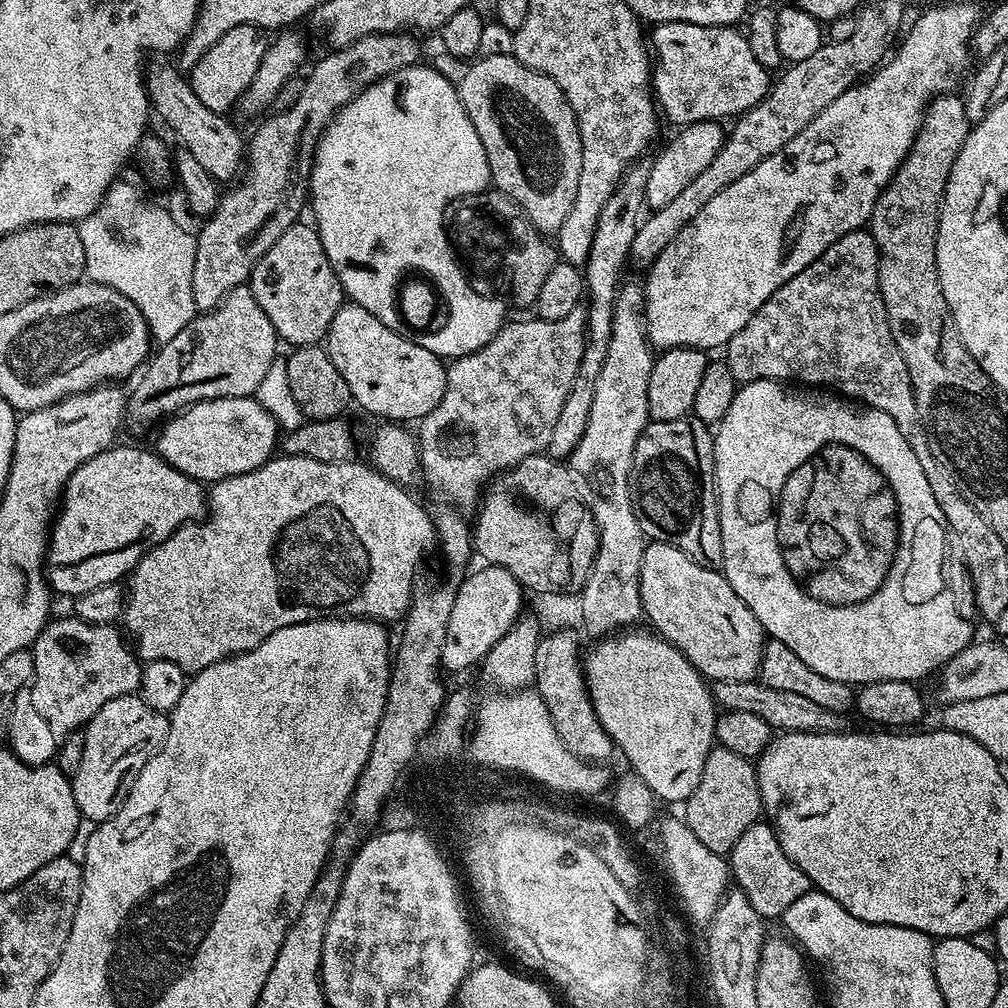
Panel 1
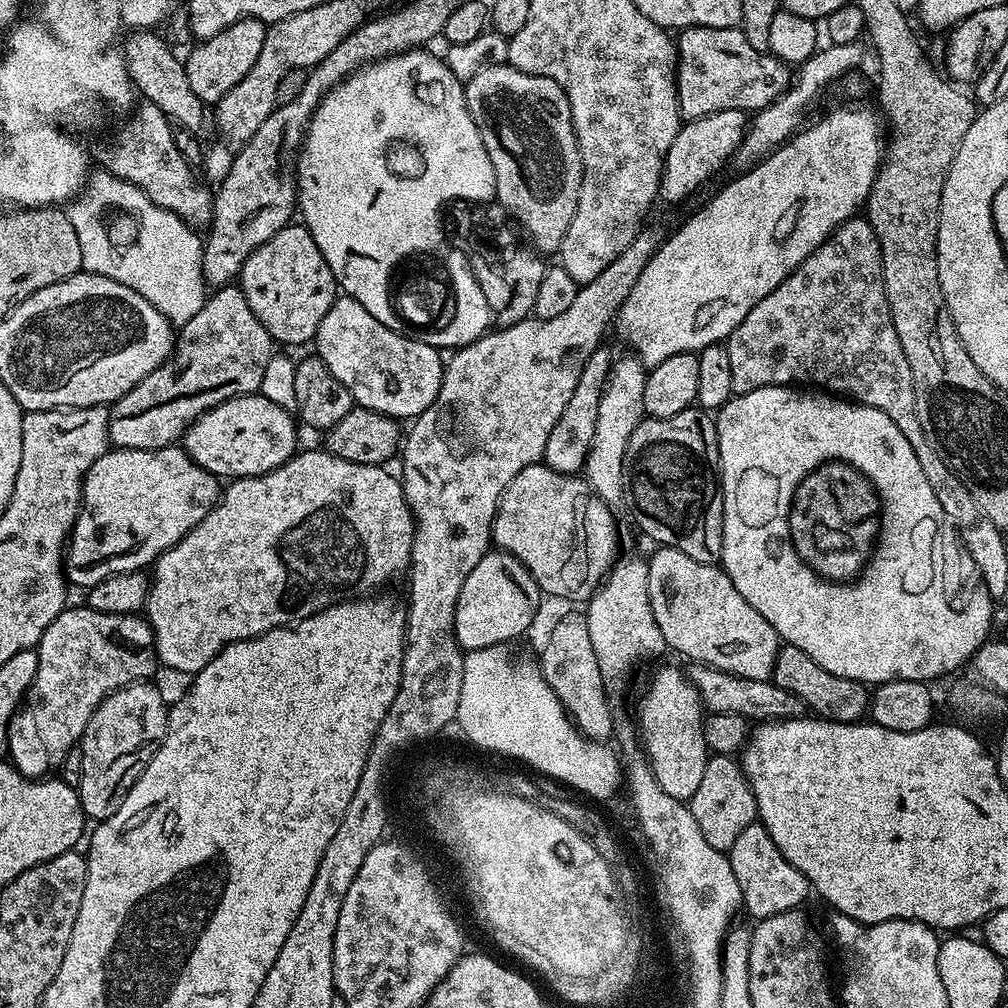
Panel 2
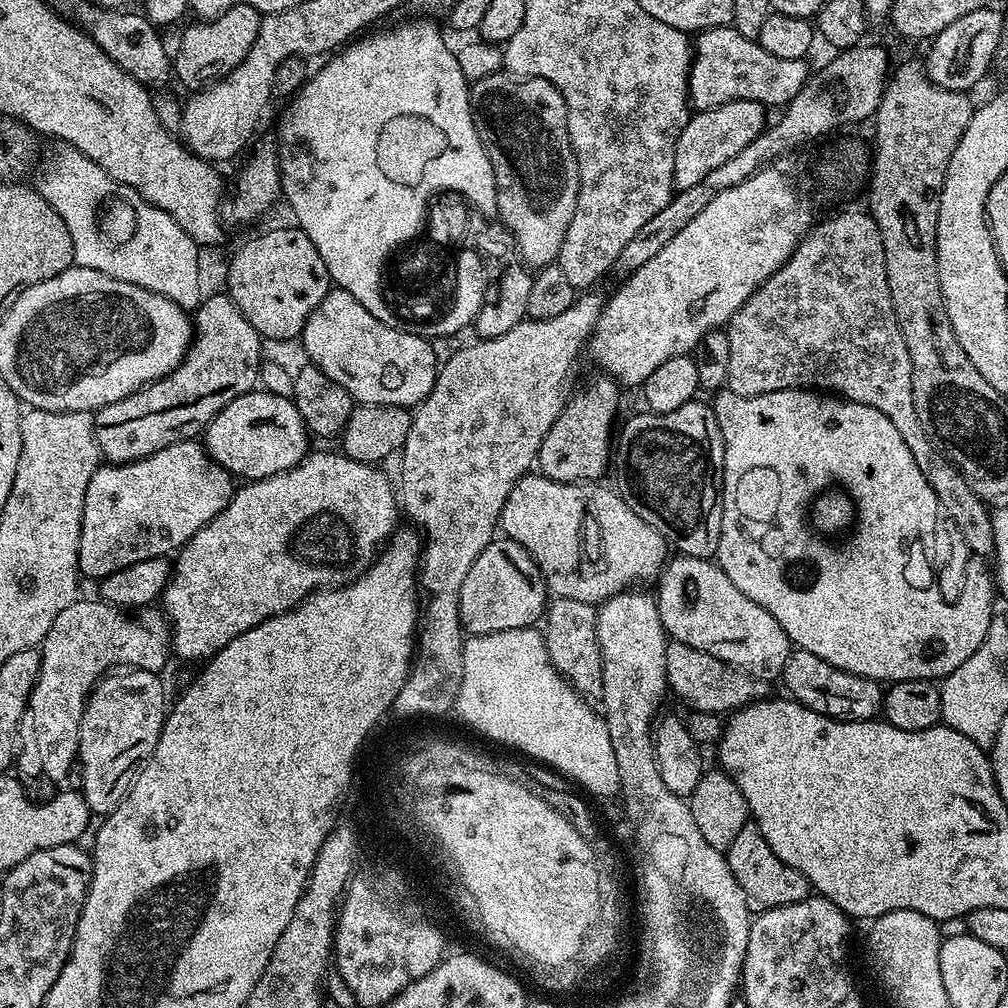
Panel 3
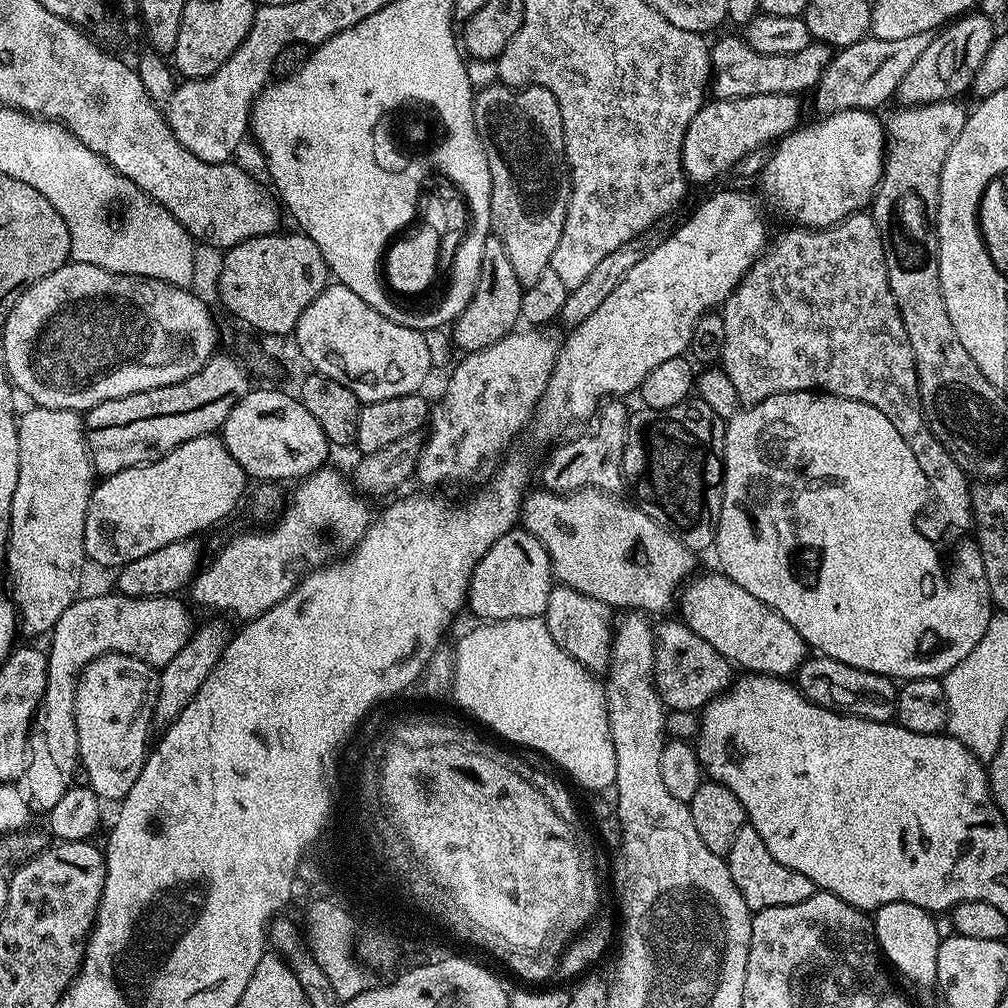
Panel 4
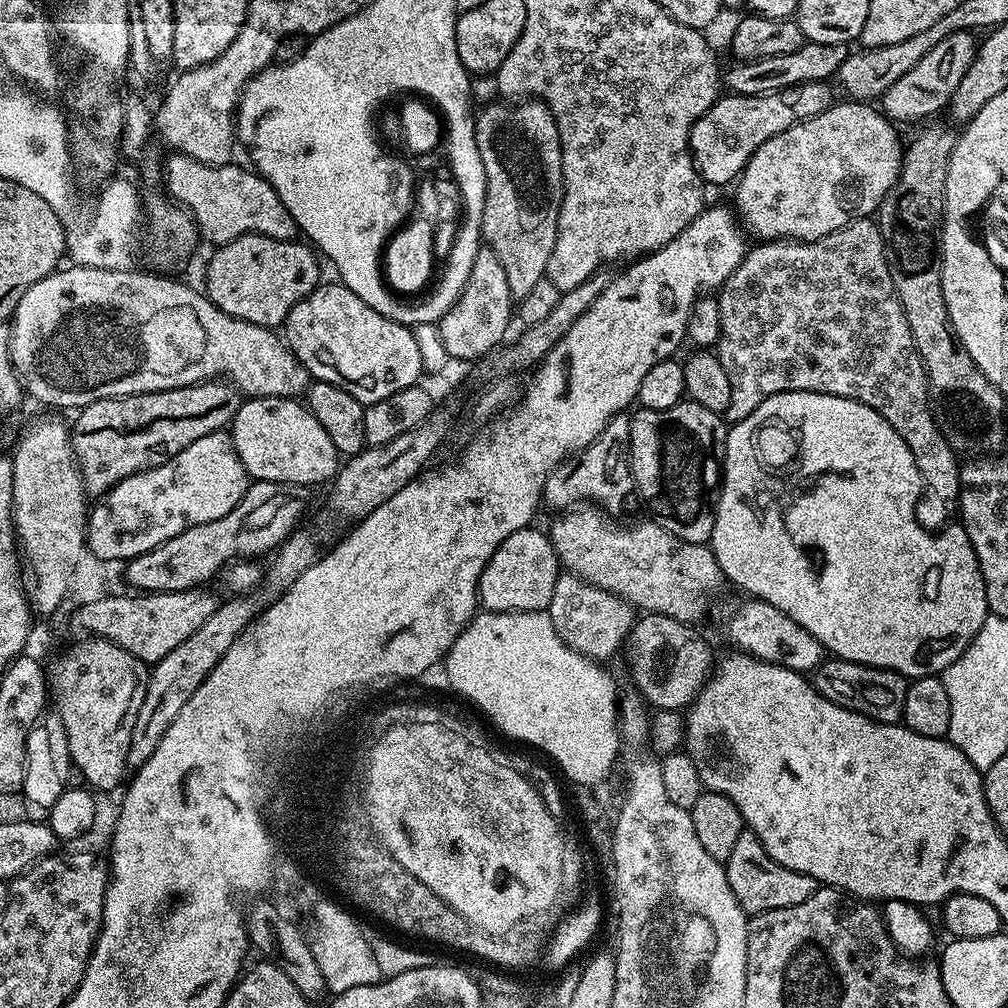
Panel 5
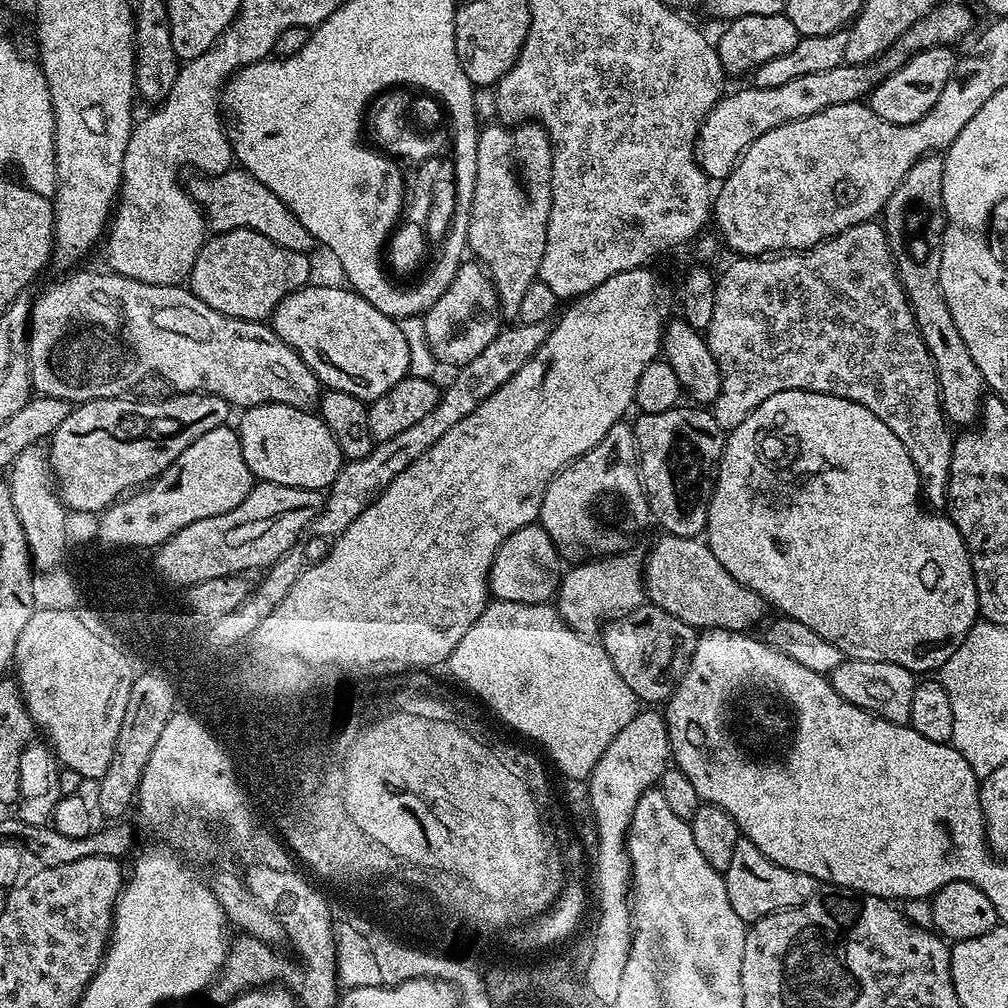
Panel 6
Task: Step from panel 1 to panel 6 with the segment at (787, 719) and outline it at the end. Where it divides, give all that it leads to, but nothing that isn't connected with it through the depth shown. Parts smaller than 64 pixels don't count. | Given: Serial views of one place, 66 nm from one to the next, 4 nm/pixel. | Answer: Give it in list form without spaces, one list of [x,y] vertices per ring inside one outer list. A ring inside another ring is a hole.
[[[645,602],[638,610],[619,620],[608,621],[602,628],[602,643],[614,662],[614,670],[618,670],[622,682],[634,690],[637,701],[644,703],[645,700],[648,706],[663,705],[672,696],[688,669],[697,639],[697,629],[688,627],[686,622],[674,618],[674,614],[666,614],[666,610],[651,602]]]

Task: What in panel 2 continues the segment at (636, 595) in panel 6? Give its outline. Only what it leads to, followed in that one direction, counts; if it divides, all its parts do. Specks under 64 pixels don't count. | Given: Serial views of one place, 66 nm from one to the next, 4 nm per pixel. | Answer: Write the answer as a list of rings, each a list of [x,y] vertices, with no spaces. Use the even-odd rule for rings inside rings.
[[[572,612],[553,626],[552,633],[540,652],[538,663],[540,673],[568,711],[572,723],[589,740],[607,741],[614,732],[614,715],[608,709],[610,696],[604,690],[602,674],[598,670],[598,658],[594,658],[594,645],[590,642],[590,630],[581,613]]]

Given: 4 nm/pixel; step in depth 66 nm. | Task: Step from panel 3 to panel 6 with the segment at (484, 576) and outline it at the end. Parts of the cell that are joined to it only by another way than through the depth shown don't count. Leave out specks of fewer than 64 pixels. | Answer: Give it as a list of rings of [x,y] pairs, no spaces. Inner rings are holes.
[[[539,523],[522,526],[522,530],[514,530],[514,534],[510,534],[510,538],[506,538],[506,542],[498,546],[488,575],[488,591],[495,599],[506,602],[549,603],[560,587],[560,560],[562,561],[560,549]]]

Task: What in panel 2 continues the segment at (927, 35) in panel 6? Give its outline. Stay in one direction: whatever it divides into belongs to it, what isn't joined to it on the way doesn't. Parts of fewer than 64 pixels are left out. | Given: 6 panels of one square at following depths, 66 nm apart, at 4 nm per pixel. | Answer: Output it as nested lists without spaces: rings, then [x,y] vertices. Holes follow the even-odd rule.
[[[718,110],[681,123],[678,138],[674,138],[664,159],[659,199],[676,204],[686,199],[699,184],[706,183],[727,160],[735,157],[738,146],[744,140],[748,122],[749,117],[742,110]]]

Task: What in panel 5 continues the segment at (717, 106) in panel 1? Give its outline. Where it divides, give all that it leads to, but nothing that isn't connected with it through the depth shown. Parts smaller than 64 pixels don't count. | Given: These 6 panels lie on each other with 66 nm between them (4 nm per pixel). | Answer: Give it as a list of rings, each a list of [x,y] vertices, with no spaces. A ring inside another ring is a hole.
[[[806,42],[798,50],[790,54],[778,54],[777,56],[767,56],[761,60],[742,60],[733,63],[733,68],[726,72],[726,84],[733,93],[738,96],[764,96],[768,92],[778,92],[782,88],[792,88],[795,84],[805,84],[806,82],[818,82],[819,80],[831,81],[837,75],[846,57],[845,45],[833,44],[813,44]]]

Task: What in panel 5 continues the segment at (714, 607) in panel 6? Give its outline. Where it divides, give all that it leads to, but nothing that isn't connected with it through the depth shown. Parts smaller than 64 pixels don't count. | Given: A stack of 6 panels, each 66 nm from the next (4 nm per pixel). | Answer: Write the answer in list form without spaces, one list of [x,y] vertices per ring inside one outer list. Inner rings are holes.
[[[584,502],[557,515],[560,517],[552,524],[550,539],[561,565],[586,582],[623,597],[633,609],[641,613],[657,612],[689,626],[695,625],[695,620],[702,619],[707,614],[712,599],[719,594],[720,587],[725,587],[726,584],[724,571],[718,566],[711,547],[708,544],[686,542],[670,534],[670,530],[666,530],[652,518],[640,520],[637,524],[615,524],[604,512],[607,511],[603,507]]]

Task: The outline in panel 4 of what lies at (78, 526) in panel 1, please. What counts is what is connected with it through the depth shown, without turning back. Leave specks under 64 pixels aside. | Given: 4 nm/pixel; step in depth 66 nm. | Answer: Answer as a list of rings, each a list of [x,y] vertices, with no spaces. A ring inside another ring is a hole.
[[[216,434],[190,438],[190,442],[182,442],[182,446],[178,446],[173,452],[167,452],[160,460],[151,460],[148,464],[139,464],[137,468],[127,468],[118,474],[110,474],[109,476],[103,477],[103,479],[93,487],[92,497],[88,500],[86,526],[84,527],[85,557],[93,564],[121,569],[125,564],[134,562],[135,559],[143,558],[153,553],[154,550],[158,550],[159,547],[169,546],[170,543],[178,542],[188,537],[195,537],[197,534],[200,534],[196,532],[204,532],[207,528],[214,527],[219,520],[226,519],[227,516],[235,510],[236,503],[244,496],[244,480],[246,481],[246,474],[242,470],[242,466],[238,466],[238,462],[234,462],[234,458],[230,452],[226,450],[223,439]]]

